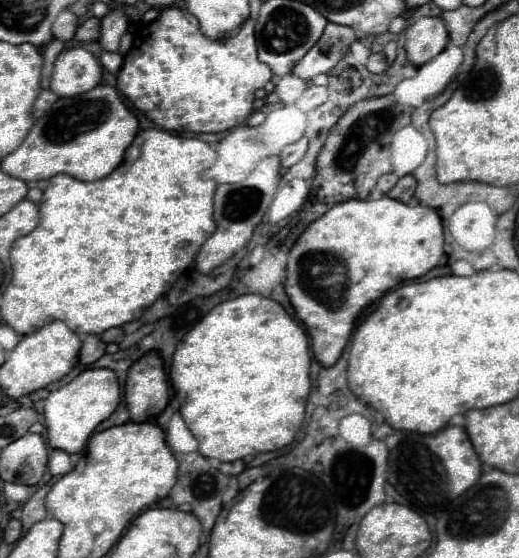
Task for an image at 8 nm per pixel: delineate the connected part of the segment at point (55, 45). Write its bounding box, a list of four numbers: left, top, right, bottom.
[41,40,65,88]

